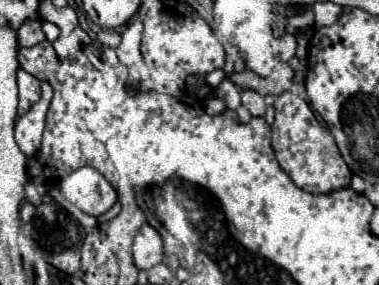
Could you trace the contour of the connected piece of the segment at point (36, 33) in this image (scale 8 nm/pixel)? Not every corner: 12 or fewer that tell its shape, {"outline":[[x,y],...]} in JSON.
{"outline":[[25,19],[17,29],[21,47],[45,39],[39,19]]}

